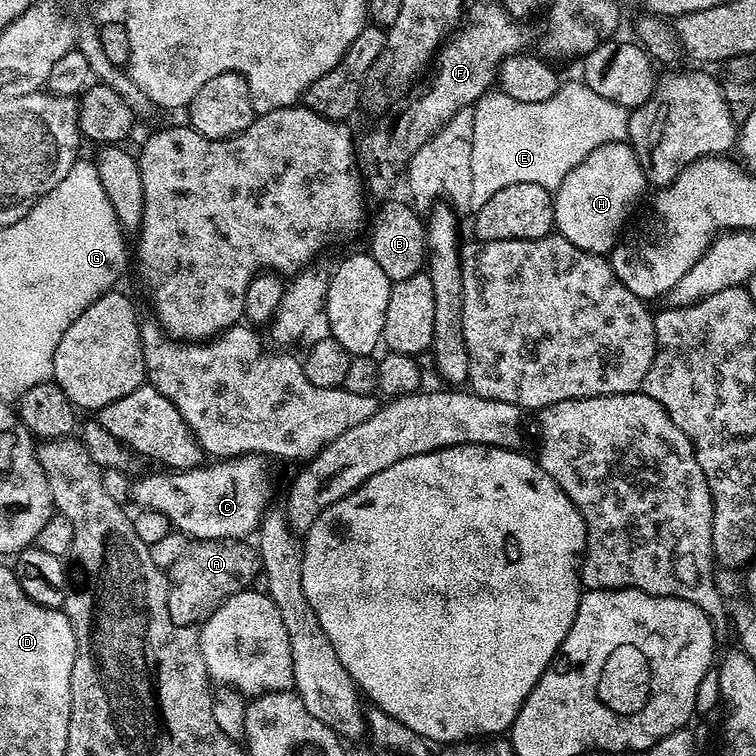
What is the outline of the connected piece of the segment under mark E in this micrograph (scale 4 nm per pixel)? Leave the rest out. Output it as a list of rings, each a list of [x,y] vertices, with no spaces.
[[[576,80],[561,83],[546,102],[518,102],[499,90],[489,90],[476,101],[471,151],[471,201],[475,209],[486,206],[488,199],[498,190],[518,182],[534,182],[555,190],[566,174],[570,174],[570,170],[574,170],[574,166],[581,164],[598,146],[627,141],[629,109],[618,106],[618,102],[610,102],[610,98],[602,98],[602,94],[594,94],[588,84]]]

